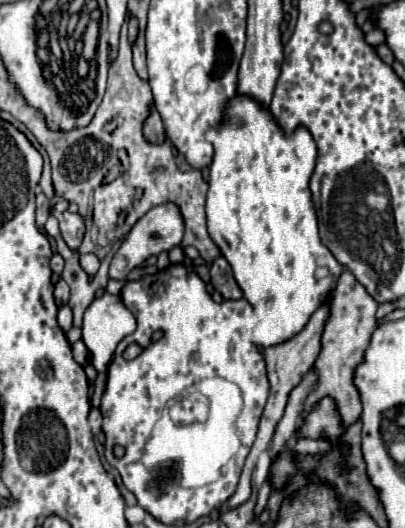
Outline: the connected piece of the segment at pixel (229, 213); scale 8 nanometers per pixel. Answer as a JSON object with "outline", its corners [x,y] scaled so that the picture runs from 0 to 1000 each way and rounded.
{"outline":[[[595,180],[565,195],[556,233],[541,244],[521,244],[511,263],[531,278],[511,366],[516,445],[565,494],[605,566],[625,574],[635,600],[625,650],[640,657],[704,650],[748,627],[842,517],[842,502],[783,441],[783,411],[763,362],[763,339],[783,301],[778,267],[758,244],[733,244],[723,259],[704,259],[659,206]]]}

